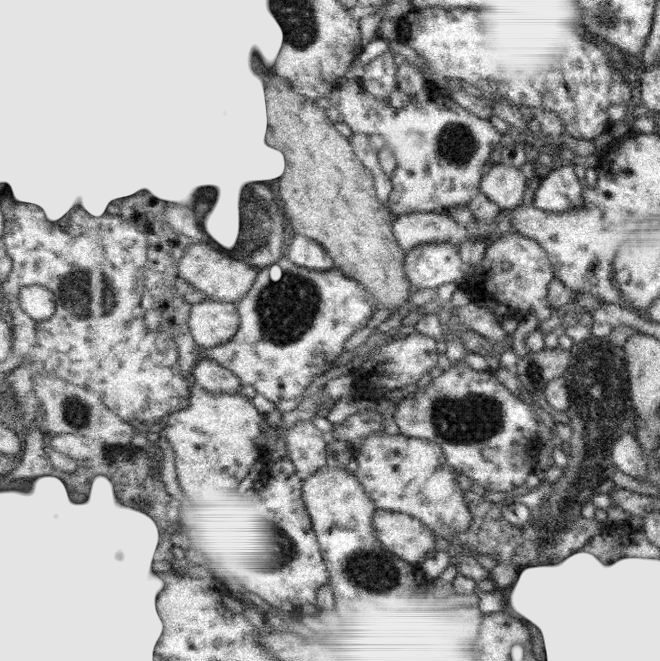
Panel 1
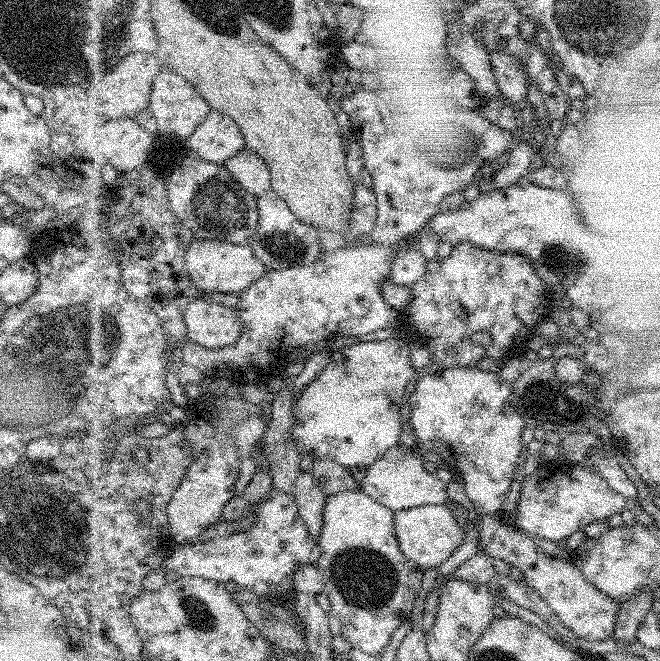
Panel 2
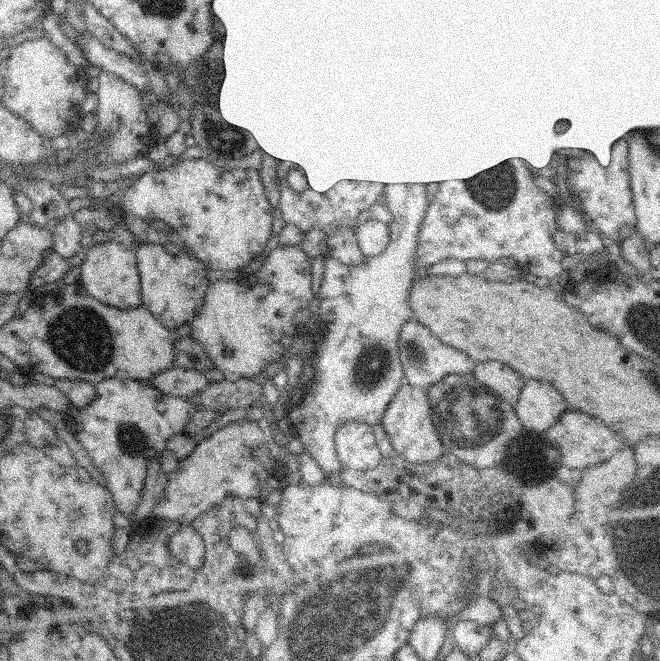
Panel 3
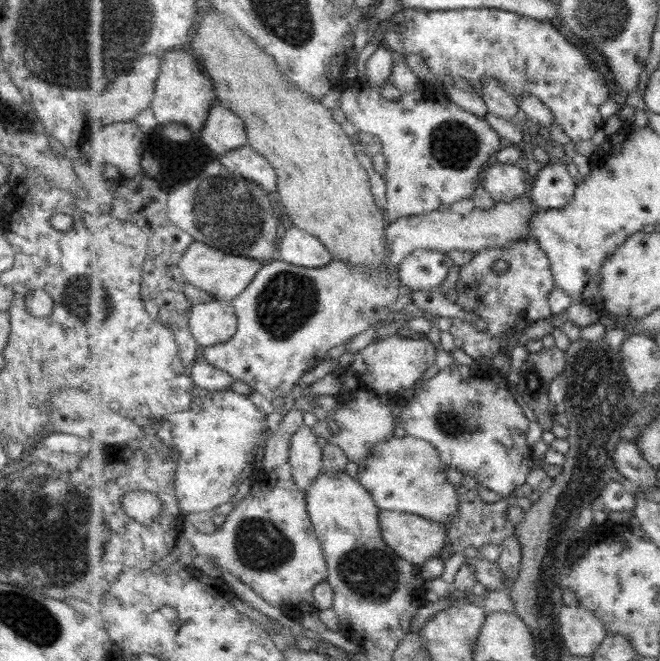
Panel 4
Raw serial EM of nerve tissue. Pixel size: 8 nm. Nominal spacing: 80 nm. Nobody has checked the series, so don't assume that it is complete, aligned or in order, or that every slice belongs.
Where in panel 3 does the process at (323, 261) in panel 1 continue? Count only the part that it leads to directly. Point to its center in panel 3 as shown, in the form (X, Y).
(423, 358)

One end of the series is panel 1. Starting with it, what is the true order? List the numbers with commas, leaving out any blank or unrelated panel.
1, 4, 3, 2

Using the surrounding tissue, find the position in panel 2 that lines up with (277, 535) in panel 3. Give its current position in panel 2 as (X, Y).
(138, 418)

